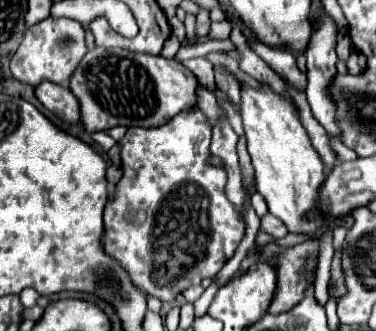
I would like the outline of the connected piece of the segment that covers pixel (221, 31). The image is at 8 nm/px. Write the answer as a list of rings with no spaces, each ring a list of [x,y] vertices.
[[[227,21],[211,23],[209,27],[209,39],[227,39],[229,33],[231,33],[231,25]]]

